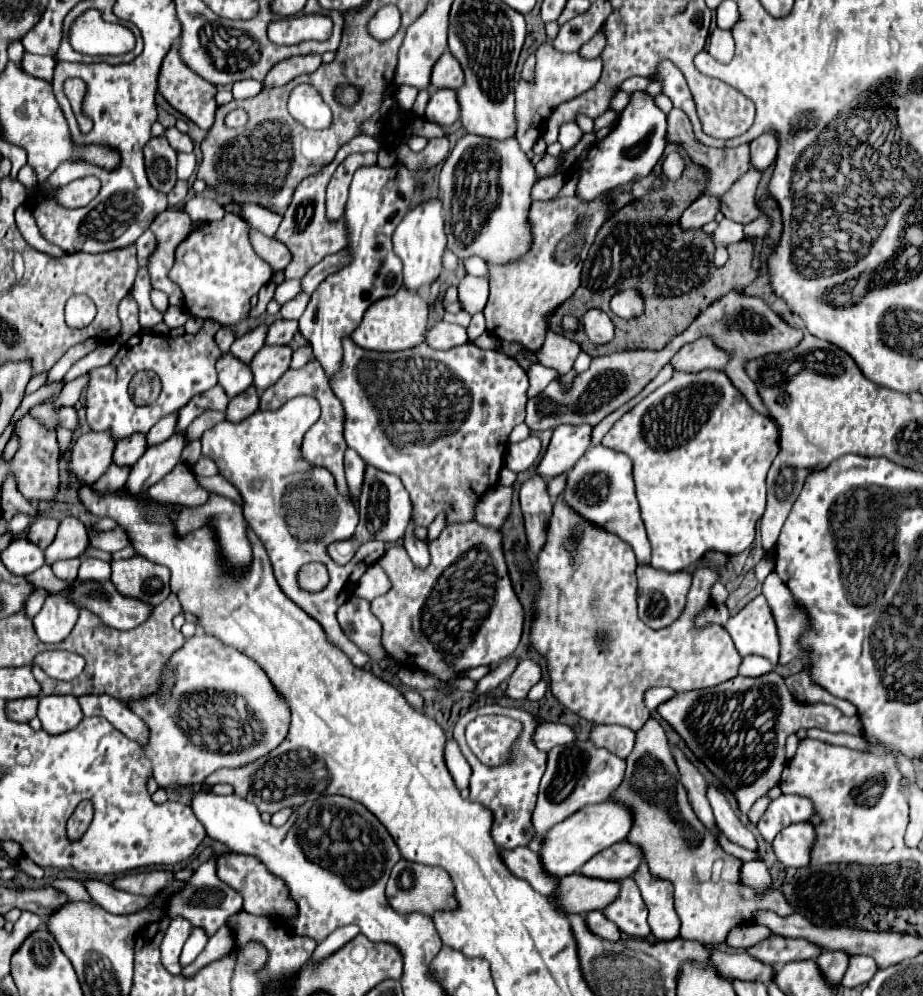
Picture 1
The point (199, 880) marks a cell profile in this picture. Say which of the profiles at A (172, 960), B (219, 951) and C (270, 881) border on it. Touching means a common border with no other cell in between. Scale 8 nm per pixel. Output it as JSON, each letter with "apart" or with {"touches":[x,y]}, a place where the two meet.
{"A":{"touches":[185,918]},"B":{"touches":[217,931]},"C":{"touches":[227,883]}}

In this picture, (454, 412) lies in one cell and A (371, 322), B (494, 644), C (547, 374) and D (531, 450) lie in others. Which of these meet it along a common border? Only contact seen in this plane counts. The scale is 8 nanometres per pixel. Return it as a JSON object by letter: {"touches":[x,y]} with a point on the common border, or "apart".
{"A":{"touches":[381,351]},"B":{"touches":[460,522]},"C":{"touches":[527,380]},"D":{"touches":[505,455]}}

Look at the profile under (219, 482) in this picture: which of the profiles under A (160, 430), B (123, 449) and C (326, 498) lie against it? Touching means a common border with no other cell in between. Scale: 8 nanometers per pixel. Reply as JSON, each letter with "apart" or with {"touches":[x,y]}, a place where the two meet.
{"A":"apart","B":"apart","C":{"touches":[234,487]}}

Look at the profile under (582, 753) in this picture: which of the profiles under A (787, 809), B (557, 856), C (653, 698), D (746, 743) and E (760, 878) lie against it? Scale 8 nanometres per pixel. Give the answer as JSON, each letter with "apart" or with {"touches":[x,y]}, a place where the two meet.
{"A":"apart","B":{"touches":[571,815]},"C":"apart","D":"apart","E":"apart"}

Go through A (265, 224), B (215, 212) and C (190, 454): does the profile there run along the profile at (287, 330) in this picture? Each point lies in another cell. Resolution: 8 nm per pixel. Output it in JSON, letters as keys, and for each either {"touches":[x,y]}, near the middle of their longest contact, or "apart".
{"A":"apart","B":"apart","C":"apart"}

